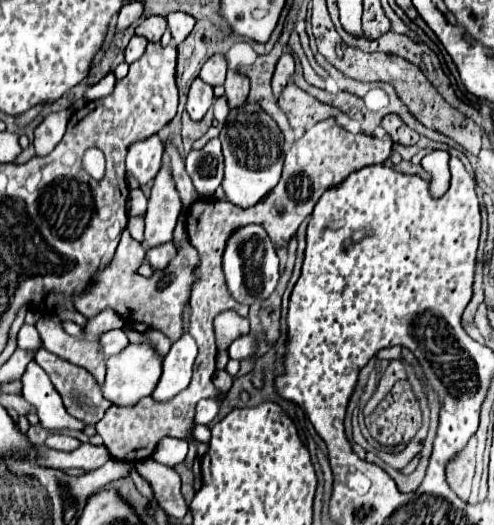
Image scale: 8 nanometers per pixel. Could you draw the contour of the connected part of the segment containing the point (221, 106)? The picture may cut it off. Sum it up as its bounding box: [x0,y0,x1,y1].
[214,97,228,125]

